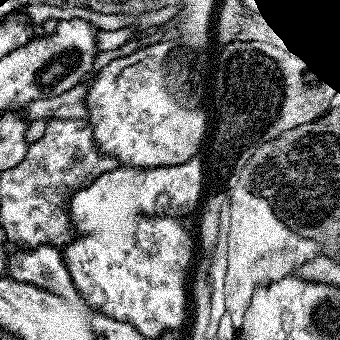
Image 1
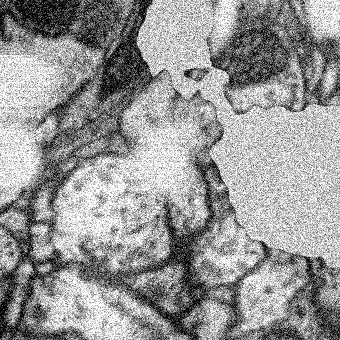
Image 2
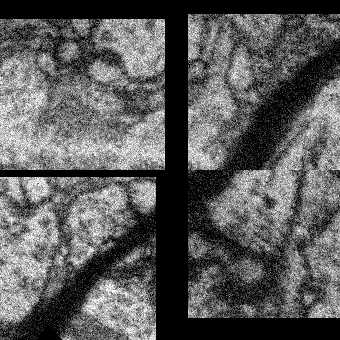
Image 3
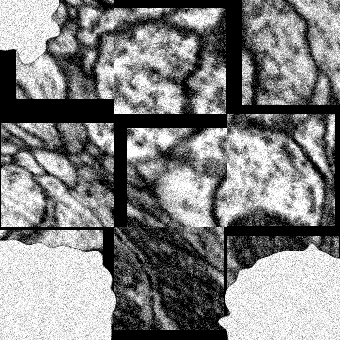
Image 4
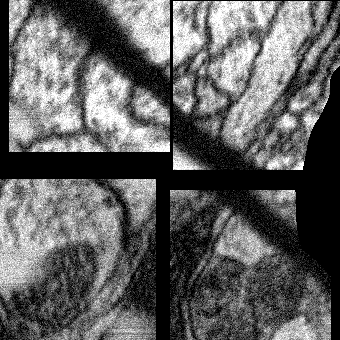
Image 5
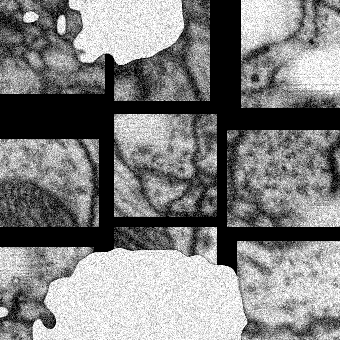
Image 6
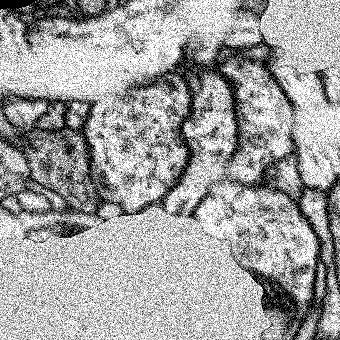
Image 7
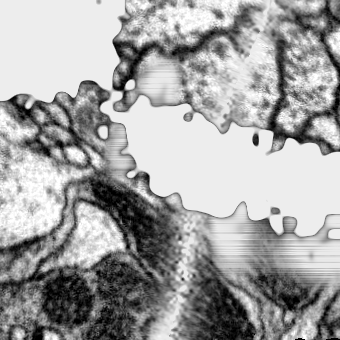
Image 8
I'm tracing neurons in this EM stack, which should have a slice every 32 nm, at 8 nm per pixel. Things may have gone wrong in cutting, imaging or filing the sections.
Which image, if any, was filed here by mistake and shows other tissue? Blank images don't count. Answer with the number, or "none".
3

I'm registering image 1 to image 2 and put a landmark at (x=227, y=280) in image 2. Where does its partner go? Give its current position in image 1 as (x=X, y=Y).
(x=1, y=218)

